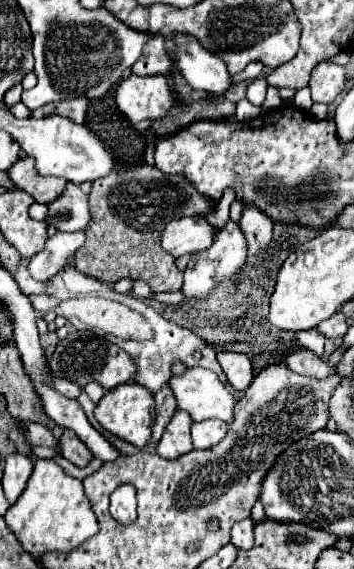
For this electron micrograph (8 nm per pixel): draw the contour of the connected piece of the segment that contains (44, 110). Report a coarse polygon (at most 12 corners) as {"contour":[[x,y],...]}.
{"contour":[[72,98],[46,104],[30,112],[30,118],[64,116],[84,124],[88,100]]}

